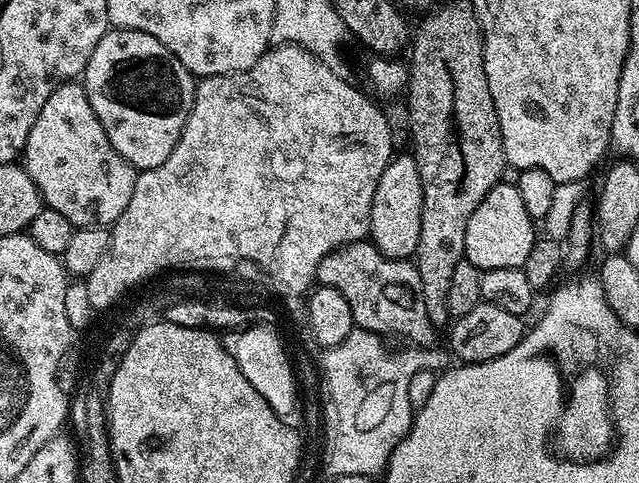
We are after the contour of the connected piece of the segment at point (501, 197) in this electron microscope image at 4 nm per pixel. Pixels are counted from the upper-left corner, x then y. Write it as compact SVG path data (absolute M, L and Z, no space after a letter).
M499 183L484 195L484 203L472 211L472 219L468 219L468 231L464 235L466 244L465 260L471 261L477 269L495 269L496 267L522 268L524 259L528 259L528 251L532 251L536 240L536 223L528 215L517 184Z

